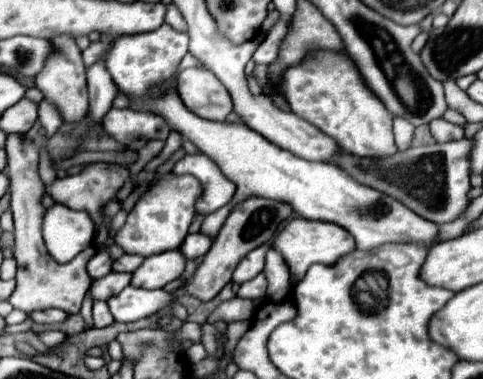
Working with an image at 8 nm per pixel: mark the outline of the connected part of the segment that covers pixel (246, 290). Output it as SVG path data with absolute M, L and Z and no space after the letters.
M258 274L254 280L244 282L238 290L238 296L240 298L252 298L252 300L266 298L266 278L264 278L264 274Z

